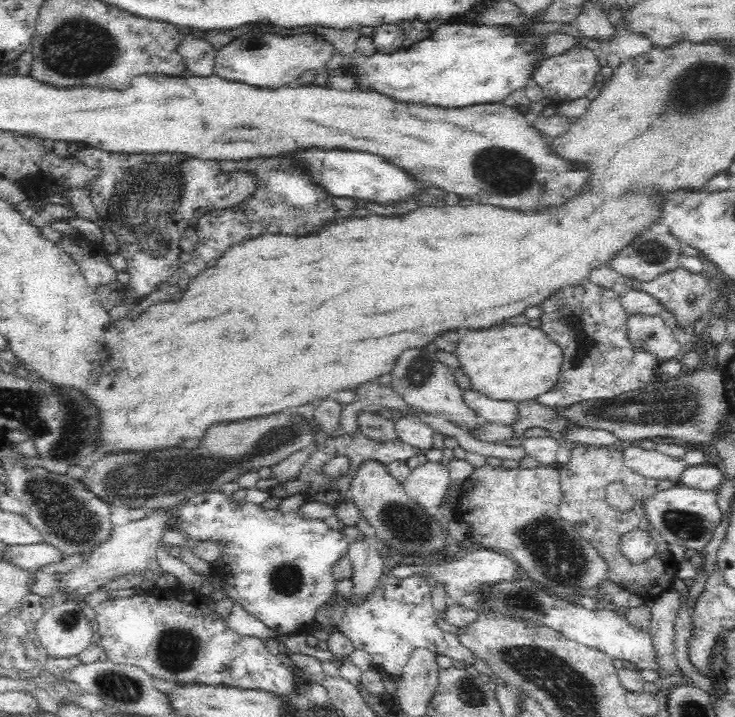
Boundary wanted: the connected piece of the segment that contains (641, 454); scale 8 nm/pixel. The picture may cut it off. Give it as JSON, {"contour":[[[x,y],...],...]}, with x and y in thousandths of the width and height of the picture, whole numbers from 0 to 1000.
{"contour":[[[850,622],[848,640],[854,653],[879,667],[912,669],[925,675],[931,656],[936,651],[931,640],[914,639],[891,628],[876,628],[869,622]]]}

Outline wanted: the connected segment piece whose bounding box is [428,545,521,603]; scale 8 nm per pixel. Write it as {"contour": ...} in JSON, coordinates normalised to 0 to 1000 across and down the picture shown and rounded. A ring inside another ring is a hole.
{"contour":[[[648,760],[645,770],[637,770],[631,778],[623,775],[618,782],[607,785],[600,789],[585,788],[582,789],[582,798],[589,802],[589,806],[603,816],[605,826],[615,834],[622,835],[620,840],[629,841],[629,834],[637,830],[642,830],[642,826],[648,826],[650,820],[661,817],[661,815],[675,815],[675,812],[683,812],[683,809],[697,809],[706,803],[703,798],[709,798],[705,792],[705,787],[686,775],[678,767],[669,767],[660,762]]]}

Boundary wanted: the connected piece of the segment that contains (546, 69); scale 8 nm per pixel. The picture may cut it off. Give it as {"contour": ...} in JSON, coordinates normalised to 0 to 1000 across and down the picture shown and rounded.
{"contour":[[[785,61],[778,64],[776,70],[770,70],[767,75],[735,81],[727,89],[718,109],[737,123],[743,137],[762,144],[770,139],[778,141],[795,137],[797,130],[808,121],[808,107],[816,96],[814,79],[803,68],[789,66]]]}

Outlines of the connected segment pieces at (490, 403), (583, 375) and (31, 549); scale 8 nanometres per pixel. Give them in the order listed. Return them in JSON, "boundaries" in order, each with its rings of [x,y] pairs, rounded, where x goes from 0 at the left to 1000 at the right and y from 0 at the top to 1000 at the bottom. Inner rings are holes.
{"boundaries":[[[[644,543],[631,545],[631,556],[657,589],[694,596],[705,586],[706,572],[697,559],[671,558]]],[[[799,391],[786,399],[767,400],[748,418],[740,418],[735,427],[740,430],[735,449],[736,459],[751,471],[765,492],[767,508],[762,519],[762,530],[747,547],[732,552],[732,561],[755,573],[765,573],[786,561],[820,558],[844,554],[846,550],[876,543],[891,524],[891,513],[898,508],[890,497],[865,491],[853,470],[854,437],[844,421],[845,411]]],[[[57,756],[12,762],[7,767],[4,777],[10,778],[16,787],[46,799],[54,795],[57,789],[82,784],[87,775],[86,770],[82,770],[75,762]]]]}

